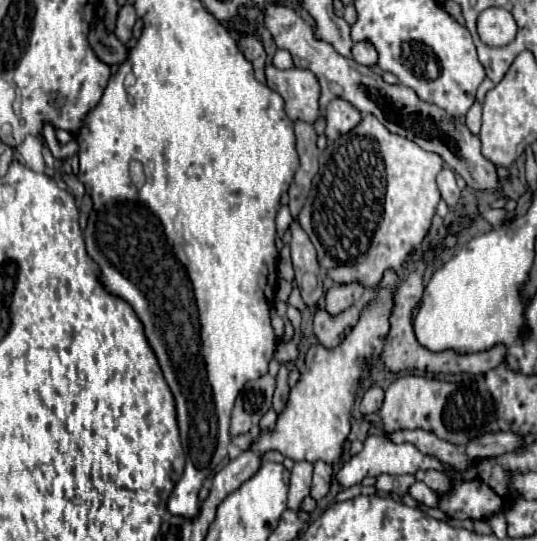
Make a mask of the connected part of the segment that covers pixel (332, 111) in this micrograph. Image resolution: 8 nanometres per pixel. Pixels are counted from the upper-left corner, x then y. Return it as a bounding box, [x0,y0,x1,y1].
[325,98,361,140]

